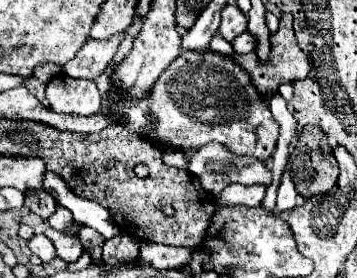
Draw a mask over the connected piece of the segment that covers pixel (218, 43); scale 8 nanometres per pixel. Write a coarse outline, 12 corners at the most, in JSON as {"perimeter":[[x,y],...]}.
{"perimeter":[[220,34],[212,38],[208,50],[216,54],[234,52]]}

